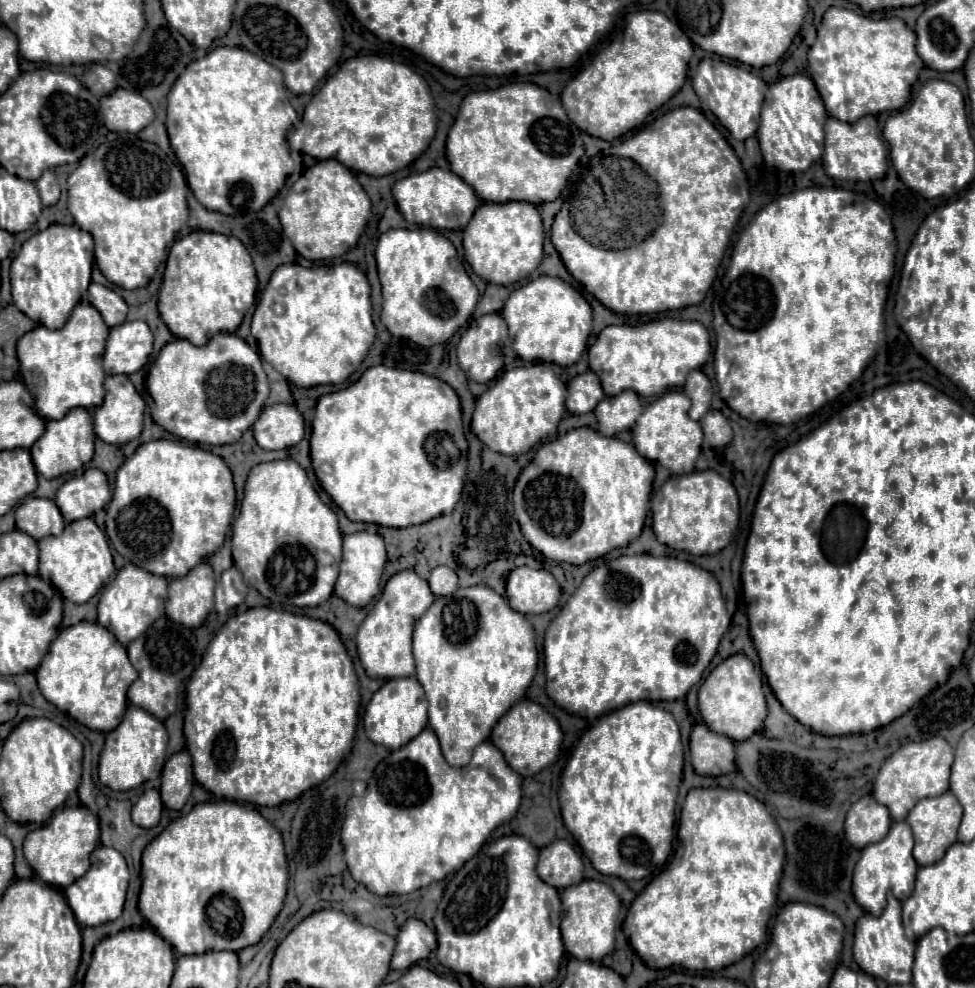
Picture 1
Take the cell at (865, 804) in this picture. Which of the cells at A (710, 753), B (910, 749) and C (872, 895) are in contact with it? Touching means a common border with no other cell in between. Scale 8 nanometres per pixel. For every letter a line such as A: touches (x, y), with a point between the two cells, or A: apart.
A: apart
B: touches (883, 804)
C: touches (879, 840)

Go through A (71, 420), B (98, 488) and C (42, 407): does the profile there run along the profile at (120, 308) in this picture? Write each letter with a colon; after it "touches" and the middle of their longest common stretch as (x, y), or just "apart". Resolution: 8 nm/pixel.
A: apart
B: apart
C: touches (99, 313)

